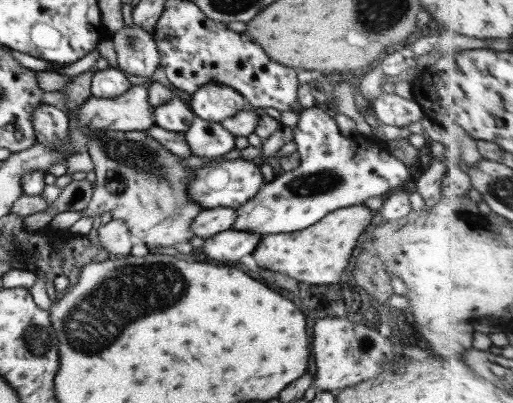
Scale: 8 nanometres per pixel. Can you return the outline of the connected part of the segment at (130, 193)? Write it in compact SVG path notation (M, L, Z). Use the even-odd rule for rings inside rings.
M94 132L88 133L90 138L86 140L84 150L93 163L95 173L94 187L91 191L88 205L80 211L62 211L55 213L49 222L51 228L68 231L69 227L76 223L80 217L92 218L94 215L108 213L111 219L122 221L132 237L140 239L148 249L154 247L170 247L176 243L189 241L192 237L190 223L202 211L194 201L190 201L186 193L186 184L194 169L188 169L181 164L178 155L172 155L166 151L158 141L154 141L145 132Z

